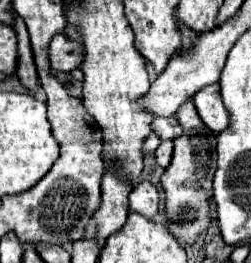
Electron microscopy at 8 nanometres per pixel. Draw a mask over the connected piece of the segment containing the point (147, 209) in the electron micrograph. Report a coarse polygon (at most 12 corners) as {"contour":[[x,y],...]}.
{"contour":[[141,181],[129,195],[131,211],[151,219],[159,193]]}

